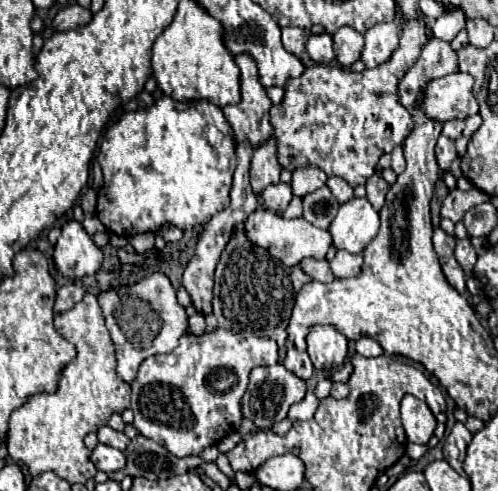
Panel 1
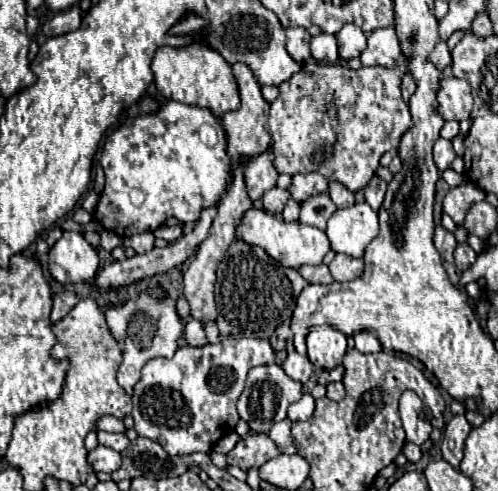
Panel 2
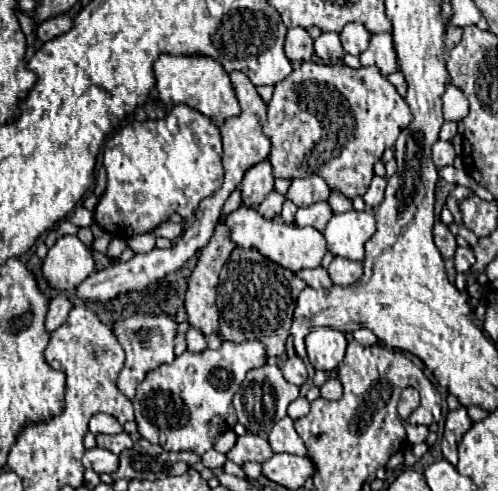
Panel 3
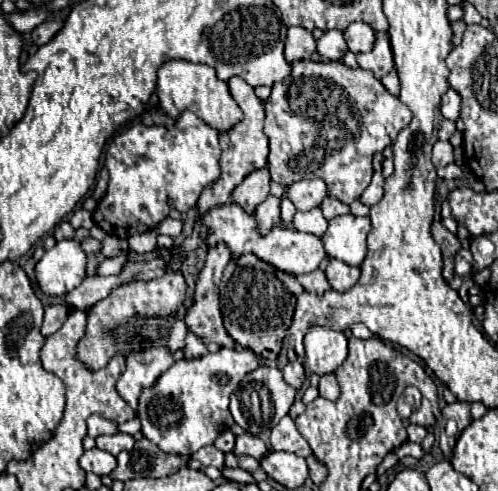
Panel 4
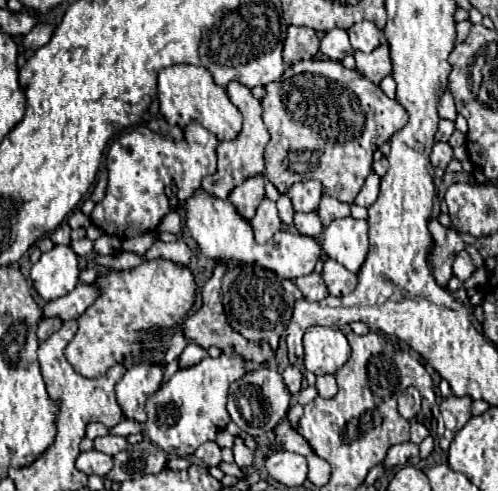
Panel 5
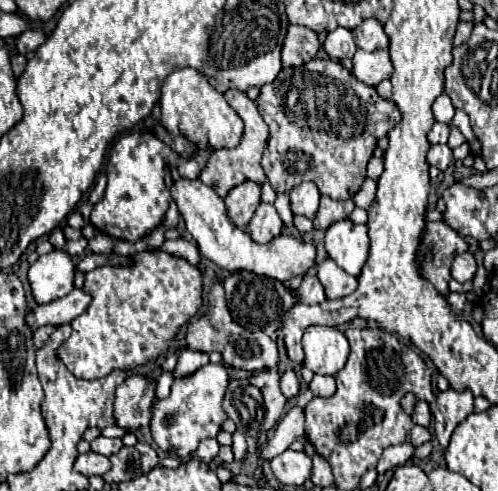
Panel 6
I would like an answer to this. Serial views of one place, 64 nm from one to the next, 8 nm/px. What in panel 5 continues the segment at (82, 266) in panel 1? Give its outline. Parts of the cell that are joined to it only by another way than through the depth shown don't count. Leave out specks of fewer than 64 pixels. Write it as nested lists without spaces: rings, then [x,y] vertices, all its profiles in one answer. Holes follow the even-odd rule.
[[[54,246],[30,268],[38,296],[46,302],[64,296],[78,284],[78,256],[70,246]]]

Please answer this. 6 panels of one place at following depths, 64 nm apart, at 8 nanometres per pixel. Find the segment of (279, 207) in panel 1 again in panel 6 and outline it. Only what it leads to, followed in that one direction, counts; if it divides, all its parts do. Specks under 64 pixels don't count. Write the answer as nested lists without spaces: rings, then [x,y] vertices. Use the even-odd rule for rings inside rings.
[[[260,204],[246,228],[250,238],[258,244],[266,244],[272,238],[280,236],[284,228],[284,222],[280,220],[276,208],[272,204]]]

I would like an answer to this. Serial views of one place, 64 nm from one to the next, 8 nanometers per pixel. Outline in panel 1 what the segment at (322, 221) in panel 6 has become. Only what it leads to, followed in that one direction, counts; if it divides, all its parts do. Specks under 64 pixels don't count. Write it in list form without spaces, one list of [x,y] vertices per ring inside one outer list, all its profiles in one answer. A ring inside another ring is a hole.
[[[332,176],[330,180],[328,180],[328,184],[326,184],[328,188],[330,188],[330,192],[332,192],[332,196],[340,202],[340,204],[344,204],[344,202],[348,202],[348,200],[352,200],[352,196],[354,196],[354,190],[352,190],[352,186],[348,184],[348,182],[344,182],[342,178],[336,178],[336,176]]]

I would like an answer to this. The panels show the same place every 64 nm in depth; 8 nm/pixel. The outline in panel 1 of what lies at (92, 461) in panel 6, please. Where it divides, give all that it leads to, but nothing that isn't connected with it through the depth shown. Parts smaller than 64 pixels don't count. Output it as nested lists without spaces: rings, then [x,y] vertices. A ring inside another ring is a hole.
[[[98,444],[94,450],[92,450],[92,456],[90,460],[94,462],[94,466],[106,474],[110,472],[116,472],[116,470],[122,470],[124,464],[126,464],[126,458],[120,450],[112,448],[112,446],[106,446],[106,444]]]

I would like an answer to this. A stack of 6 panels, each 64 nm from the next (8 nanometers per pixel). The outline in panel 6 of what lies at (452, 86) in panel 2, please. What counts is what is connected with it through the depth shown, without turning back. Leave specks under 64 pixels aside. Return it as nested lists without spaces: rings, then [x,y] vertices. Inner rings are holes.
[[[440,94],[440,96],[434,100],[432,112],[434,112],[436,122],[446,122],[446,124],[452,122],[452,118],[454,118],[454,106],[452,106],[448,94]]]

